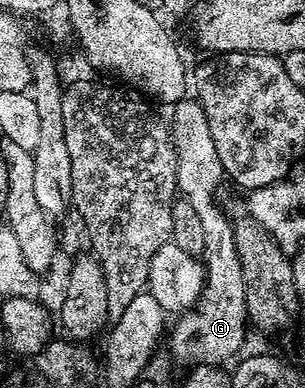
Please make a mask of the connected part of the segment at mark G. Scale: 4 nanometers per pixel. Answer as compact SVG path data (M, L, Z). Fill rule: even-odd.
M195 98L178 100L172 110L173 114L169 116L170 139L177 158L178 193L193 206L205 231L205 250L201 257L205 271L204 290L197 309L190 309L180 316L185 320L195 320L195 332L191 332L191 340L199 340L199 356L195 356L195 366L215 366L237 353L245 342L249 329L247 287L237 254L235 227L230 217L221 212L215 198L225 175L211 137L206 112Z

